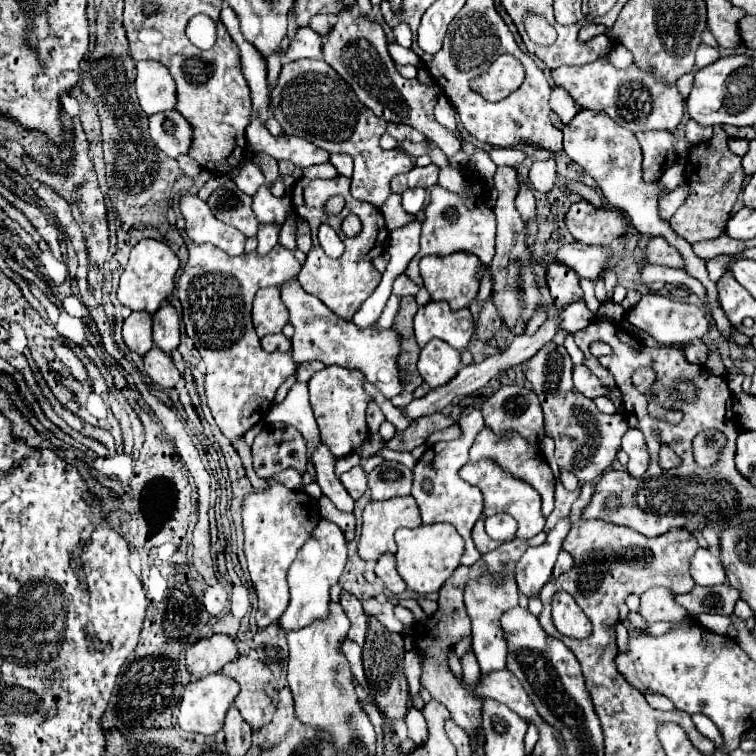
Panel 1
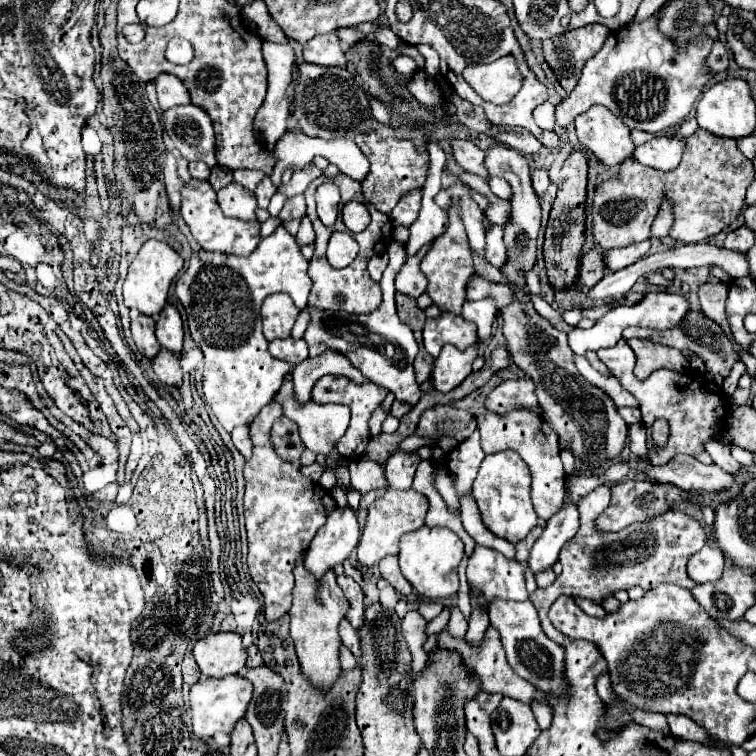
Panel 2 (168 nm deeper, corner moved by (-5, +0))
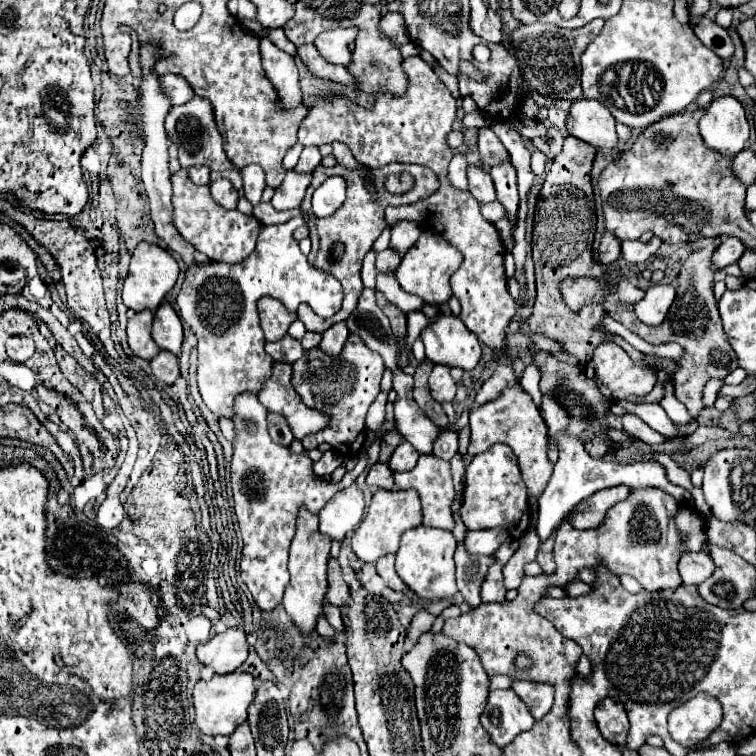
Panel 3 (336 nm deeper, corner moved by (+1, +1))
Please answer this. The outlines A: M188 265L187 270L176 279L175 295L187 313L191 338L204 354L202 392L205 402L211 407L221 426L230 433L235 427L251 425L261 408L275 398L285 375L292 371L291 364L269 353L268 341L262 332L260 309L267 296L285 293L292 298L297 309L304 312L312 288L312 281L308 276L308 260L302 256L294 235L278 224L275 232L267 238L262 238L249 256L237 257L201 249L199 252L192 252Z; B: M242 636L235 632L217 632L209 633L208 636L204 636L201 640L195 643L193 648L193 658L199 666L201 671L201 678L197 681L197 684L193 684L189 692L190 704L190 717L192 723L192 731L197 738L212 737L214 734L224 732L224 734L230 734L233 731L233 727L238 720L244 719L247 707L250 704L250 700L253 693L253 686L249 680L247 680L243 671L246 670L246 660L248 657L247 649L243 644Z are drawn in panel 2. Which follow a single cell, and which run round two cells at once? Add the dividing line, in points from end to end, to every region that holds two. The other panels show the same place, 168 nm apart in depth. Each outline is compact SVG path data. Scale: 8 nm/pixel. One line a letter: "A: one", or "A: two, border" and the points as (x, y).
A: one
B: two, border (242, 673), (232, 673), (223, 677), (201, 678)

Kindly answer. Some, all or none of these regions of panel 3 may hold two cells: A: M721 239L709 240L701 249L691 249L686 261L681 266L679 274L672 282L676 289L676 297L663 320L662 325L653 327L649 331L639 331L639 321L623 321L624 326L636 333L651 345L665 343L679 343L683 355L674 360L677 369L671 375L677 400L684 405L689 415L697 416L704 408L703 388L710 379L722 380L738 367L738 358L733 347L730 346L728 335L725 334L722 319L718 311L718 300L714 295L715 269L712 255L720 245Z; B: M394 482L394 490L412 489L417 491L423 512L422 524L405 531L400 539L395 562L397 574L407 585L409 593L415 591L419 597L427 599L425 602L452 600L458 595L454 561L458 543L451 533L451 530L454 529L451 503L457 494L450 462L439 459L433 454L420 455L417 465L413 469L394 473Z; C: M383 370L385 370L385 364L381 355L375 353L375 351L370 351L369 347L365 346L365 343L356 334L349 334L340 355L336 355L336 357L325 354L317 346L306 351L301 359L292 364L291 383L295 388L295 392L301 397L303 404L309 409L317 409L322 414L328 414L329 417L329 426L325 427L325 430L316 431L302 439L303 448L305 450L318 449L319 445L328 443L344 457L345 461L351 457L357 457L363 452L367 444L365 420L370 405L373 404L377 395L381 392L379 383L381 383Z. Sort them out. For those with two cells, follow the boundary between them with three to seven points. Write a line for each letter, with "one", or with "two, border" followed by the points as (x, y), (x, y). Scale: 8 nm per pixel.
A: one
B: two, border (421, 524), (436, 528), (450, 531)
C: one

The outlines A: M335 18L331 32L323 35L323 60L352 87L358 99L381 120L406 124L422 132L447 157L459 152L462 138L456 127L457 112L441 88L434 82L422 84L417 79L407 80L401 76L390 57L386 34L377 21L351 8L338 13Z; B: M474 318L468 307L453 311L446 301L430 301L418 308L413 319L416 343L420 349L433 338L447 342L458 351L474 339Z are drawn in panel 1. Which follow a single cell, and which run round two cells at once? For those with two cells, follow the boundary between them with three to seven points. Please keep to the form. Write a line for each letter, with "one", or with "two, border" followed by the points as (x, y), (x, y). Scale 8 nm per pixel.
A: two, border (442, 94), (434, 104), (433, 116), (439, 123), (461, 139)
B: one

